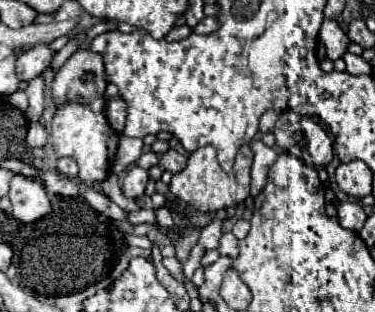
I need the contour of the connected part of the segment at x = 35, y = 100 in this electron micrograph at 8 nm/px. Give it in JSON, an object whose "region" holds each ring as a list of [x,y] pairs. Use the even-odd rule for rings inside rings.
{"region":[[[42,75],[34,77],[28,83],[26,95],[30,101],[30,107],[26,109],[26,117],[34,123],[34,121],[38,121],[38,117],[42,115],[42,109],[44,109],[44,77]]]}

